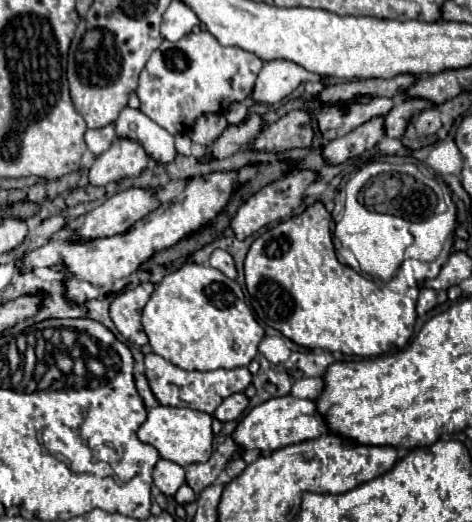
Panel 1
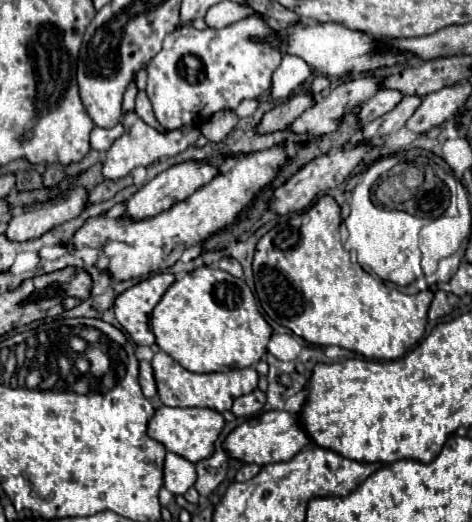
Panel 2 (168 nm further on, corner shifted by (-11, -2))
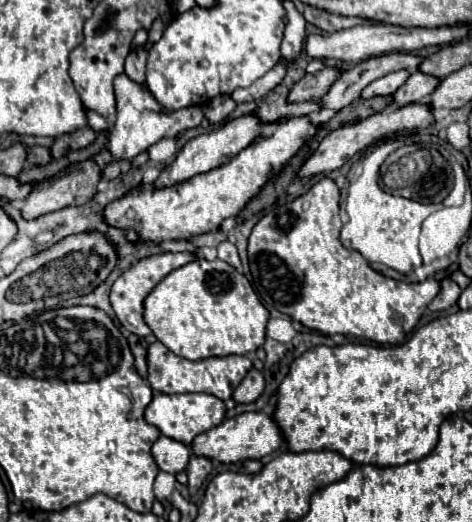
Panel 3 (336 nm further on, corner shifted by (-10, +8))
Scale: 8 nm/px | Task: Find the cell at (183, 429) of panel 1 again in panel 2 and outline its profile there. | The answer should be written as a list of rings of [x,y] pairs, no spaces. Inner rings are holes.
[[[161,406],[155,416],[149,422],[147,434],[161,442],[169,452],[183,456],[185,460],[197,464],[199,460],[205,460],[213,454],[215,450],[215,440],[219,438],[221,430],[225,426],[225,420],[219,412],[209,410],[209,408],[169,408]]]

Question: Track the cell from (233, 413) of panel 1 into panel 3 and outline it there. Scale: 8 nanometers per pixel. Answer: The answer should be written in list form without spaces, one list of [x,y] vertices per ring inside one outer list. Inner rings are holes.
[[[252,368],[246,376],[244,376],[244,380],[240,382],[240,386],[234,390],[234,394],[232,394],[232,398],[236,400],[236,402],[254,402],[260,394],[262,394],[262,390],[264,390],[264,376],[262,376],[262,372],[260,370],[256,370],[256,368]]]

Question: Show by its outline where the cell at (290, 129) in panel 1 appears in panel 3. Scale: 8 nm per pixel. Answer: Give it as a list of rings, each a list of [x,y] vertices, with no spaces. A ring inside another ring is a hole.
[[[392,52],[392,54],[382,54],[374,56],[368,60],[358,62],[354,68],[346,70],[334,86],[328,90],[328,94],[322,98],[326,108],[340,110],[360,98],[360,92],[376,78],[382,78],[390,72],[406,68],[408,72],[418,70],[418,66],[424,62],[424,56],[418,54],[404,54],[404,52]]]

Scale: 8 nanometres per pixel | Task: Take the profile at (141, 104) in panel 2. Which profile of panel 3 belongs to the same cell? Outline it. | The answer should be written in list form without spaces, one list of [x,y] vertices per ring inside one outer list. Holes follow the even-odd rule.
[[[140,46],[140,48],[132,48],[126,56],[126,64],[124,64],[124,72],[128,74],[128,78],[132,78],[134,82],[140,82],[144,84],[146,78],[144,78],[144,70],[146,70],[146,48]]]

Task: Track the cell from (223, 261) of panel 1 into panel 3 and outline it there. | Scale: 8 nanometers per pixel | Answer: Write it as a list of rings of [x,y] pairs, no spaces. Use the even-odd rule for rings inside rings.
[[[220,242],[218,244],[218,258],[228,262],[230,266],[234,266],[236,270],[240,270],[240,258],[238,258],[238,250],[232,242]]]

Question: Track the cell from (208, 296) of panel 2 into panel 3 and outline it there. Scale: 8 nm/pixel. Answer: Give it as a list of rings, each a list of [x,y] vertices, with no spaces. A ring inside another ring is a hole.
[[[194,260],[182,268],[172,270],[164,276],[156,288],[144,300],[144,322],[152,334],[170,348],[176,356],[186,360],[204,360],[210,356],[230,356],[248,354],[264,344],[268,310],[260,304],[246,276],[222,260]]]

